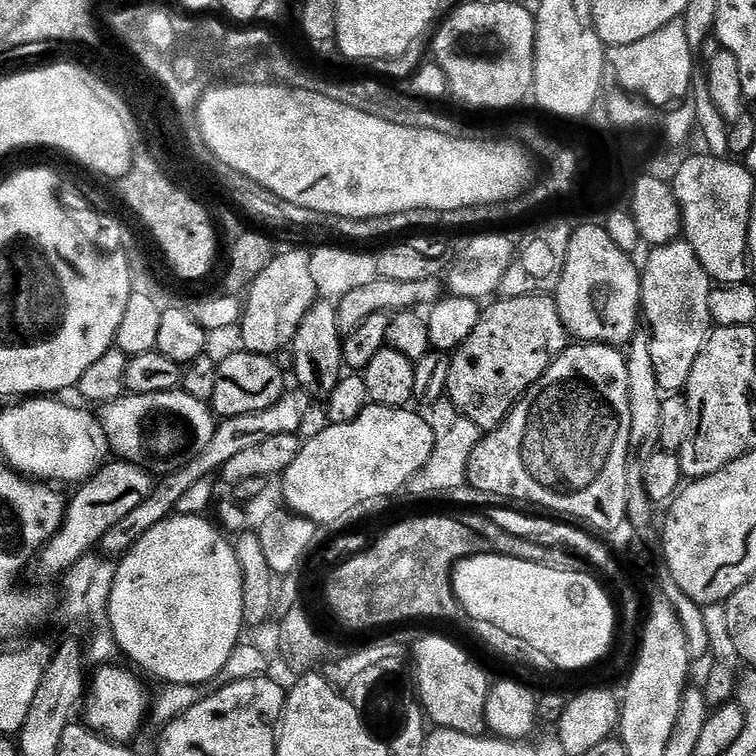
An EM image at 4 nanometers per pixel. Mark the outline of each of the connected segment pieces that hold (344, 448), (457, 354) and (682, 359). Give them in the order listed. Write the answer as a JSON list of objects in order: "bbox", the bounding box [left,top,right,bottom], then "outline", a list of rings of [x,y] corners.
[{"bbox":[282,403,434,526],"outline":[[[369,403],[368,407],[365,408],[363,414],[357,418],[357,420],[351,420],[345,424],[334,424],[329,423],[328,428],[321,430],[317,436],[312,436],[309,440],[305,439],[300,446],[300,453],[298,458],[294,458],[294,462],[287,468],[282,474],[282,481],[284,480],[284,500],[289,509],[293,512],[297,512],[300,516],[305,516],[310,518],[316,523],[317,526],[335,526],[338,522],[338,518],[342,514],[347,513],[358,502],[363,502],[366,498],[390,496],[395,497],[397,495],[396,491],[407,489],[410,478],[414,478],[414,474],[418,474],[418,470],[422,470],[422,466],[426,466],[426,462],[430,458],[430,454],[434,450],[434,430],[430,430],[427,419],[423,415],[420,416],[416,412],[411,412],[413,409],[411,407],[405,406],[402,408],[391,408],[390,406],[382,406],[381,404]]]},{"bbox":[446,295,570,434],"outline":[[[551,295],[500,298],[492,303],[483,309],[482,319],[478,326],[474,326],[474,334],[470,334],[470,338],[466,338],[466,342],[451,353],[446,391],[447,399],[452,400],[454,406],[458,406],[458,410],[462,410],[462,414],[466,414],[466,418],[470,418],[470,422],[474,422],[474,426],[478,426],[484,434],[493,432],[510,415],[516,403],[540,381],[552,361],[557,360],[570,344],[569,334]]]},{"bbox":[640,238,714,394],"outline":[[[681,238],[670,244],[662,244],[651,249],[648,261],[642,264],[640,277],[640,307],[643,319],[648,320],[648,345],[650,358],[654,358],[654,374],[658,378],[661,393],[680,394],[687,389],[690,370],[694,370],[694,362],[698,362],[698,354],[706,346],[708,337],[712,335],[714,323],[710,312],[710,296],[714,282],[706,274],[698,254],[689,246],[688,241]]]}]

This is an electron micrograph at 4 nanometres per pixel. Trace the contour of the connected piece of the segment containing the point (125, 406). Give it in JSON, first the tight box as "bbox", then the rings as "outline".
{"bbox":[98,390,218,478],"outline":[[[183,390],[141,396],[125,394],[103,405],[98,415],[111,455],[156,478],[169,476],[198,458],[210,446],[218,423],[205,401]]]}

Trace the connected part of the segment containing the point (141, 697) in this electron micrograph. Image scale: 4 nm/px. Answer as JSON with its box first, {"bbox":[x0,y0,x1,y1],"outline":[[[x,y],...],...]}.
{"bbox":[82,666,150,746],"outline":[[[100,666],[95,670],[96,677],[91,677],[86,699],[82,704],[83,723],[105,740],[125,746],[131,745],[132,739],[140,732],[144,719],[150,716],[150,696],[144,689],[144,684],[135,676],[135,671],[127,672],[124,668],[115,666]]]}

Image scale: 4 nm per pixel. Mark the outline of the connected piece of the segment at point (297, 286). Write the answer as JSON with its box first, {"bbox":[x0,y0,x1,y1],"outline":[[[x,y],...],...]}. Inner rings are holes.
{"bbox":[239,252,317,356],"outline":[[[308,252],[276,254],[246,292],[244,314],[240,317],[239,325],[247,351],[272,356],[289,347],[317,299],[312,256]]]}

